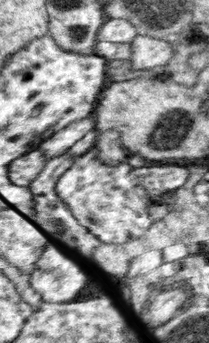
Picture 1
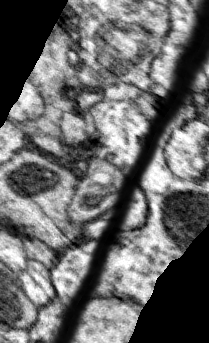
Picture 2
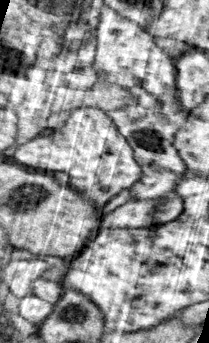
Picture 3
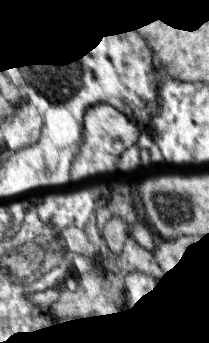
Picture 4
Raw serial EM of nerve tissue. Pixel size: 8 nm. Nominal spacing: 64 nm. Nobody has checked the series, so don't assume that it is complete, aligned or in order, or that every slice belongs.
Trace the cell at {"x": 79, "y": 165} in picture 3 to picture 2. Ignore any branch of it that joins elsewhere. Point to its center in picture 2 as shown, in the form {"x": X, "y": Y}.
{"x": 121, "y": 133}

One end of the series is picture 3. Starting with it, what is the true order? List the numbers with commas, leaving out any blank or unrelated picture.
3, 1, 2, 4

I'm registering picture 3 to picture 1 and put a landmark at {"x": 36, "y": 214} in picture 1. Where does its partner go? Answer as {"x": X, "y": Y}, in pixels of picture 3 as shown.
{"x": 172, "y": 159}

